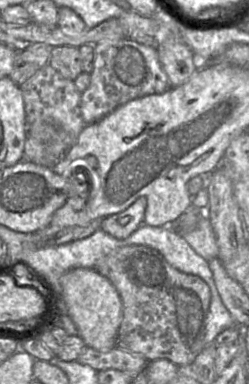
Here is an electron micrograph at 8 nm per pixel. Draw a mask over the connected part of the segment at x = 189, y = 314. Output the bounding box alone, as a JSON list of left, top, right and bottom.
[95,245,211,368]

